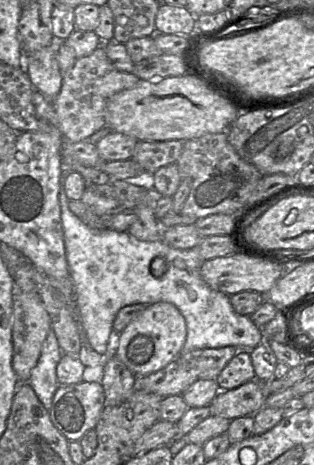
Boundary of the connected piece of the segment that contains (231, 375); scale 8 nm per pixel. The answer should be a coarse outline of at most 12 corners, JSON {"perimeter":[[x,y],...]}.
{"perimeter":[[238,350],[218,375],[220,391],[256,376],[250,350]]}

